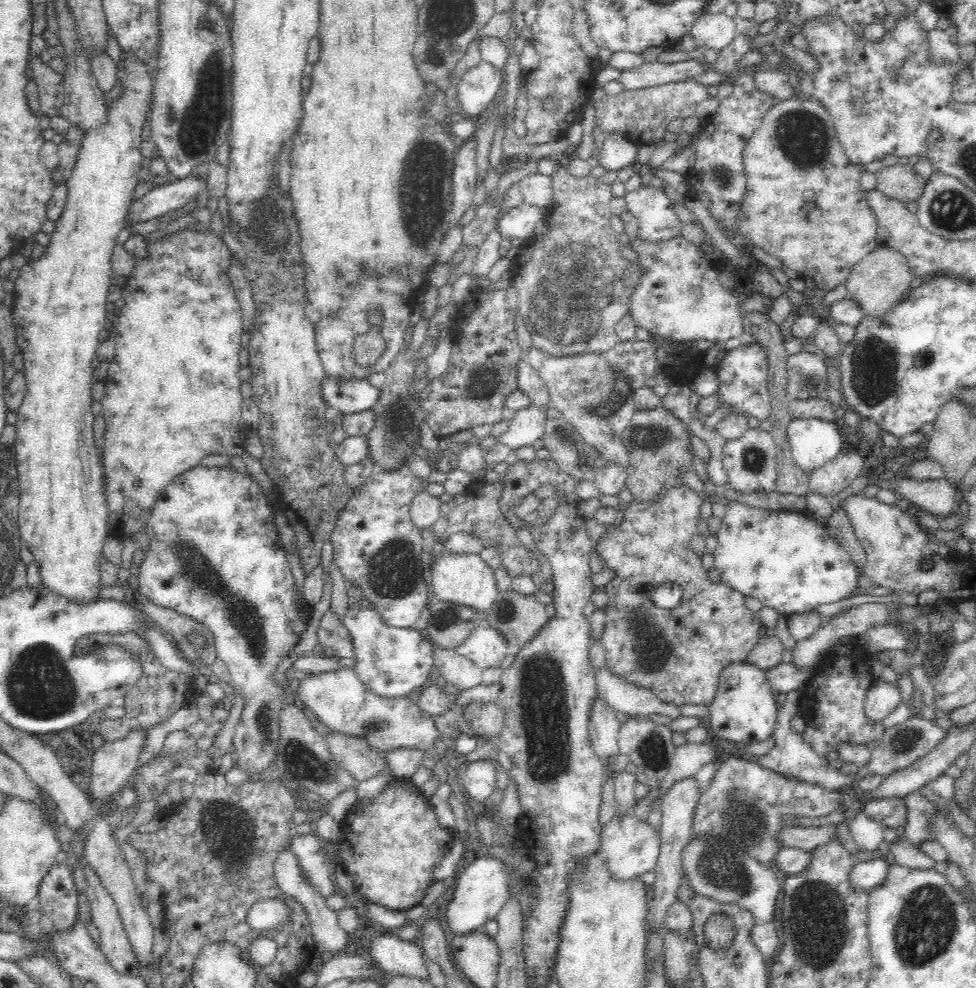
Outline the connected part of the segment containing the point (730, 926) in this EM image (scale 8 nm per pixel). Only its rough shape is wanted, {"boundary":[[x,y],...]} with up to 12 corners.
{"boundary":[[712,914],[701,928],[711,950],[730,948],[736,940],[735,921]]}

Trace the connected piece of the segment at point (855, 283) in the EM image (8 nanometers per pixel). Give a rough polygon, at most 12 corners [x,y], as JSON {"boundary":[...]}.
{"boundary":[[877,246],[845,284],[864,317],[886,321],[916,283],[906,257]]}

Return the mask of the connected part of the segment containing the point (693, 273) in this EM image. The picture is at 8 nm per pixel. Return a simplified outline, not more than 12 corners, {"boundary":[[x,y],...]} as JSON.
{"boundary":[[681,234],[629,244],[636,328],[723,345],[739,296]]}

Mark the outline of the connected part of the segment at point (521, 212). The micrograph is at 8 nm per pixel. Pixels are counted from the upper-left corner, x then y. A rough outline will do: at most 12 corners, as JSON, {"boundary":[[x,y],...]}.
{"boundary":[[522,201],[500,220],[503,238],[531,239],[547,206]]}

